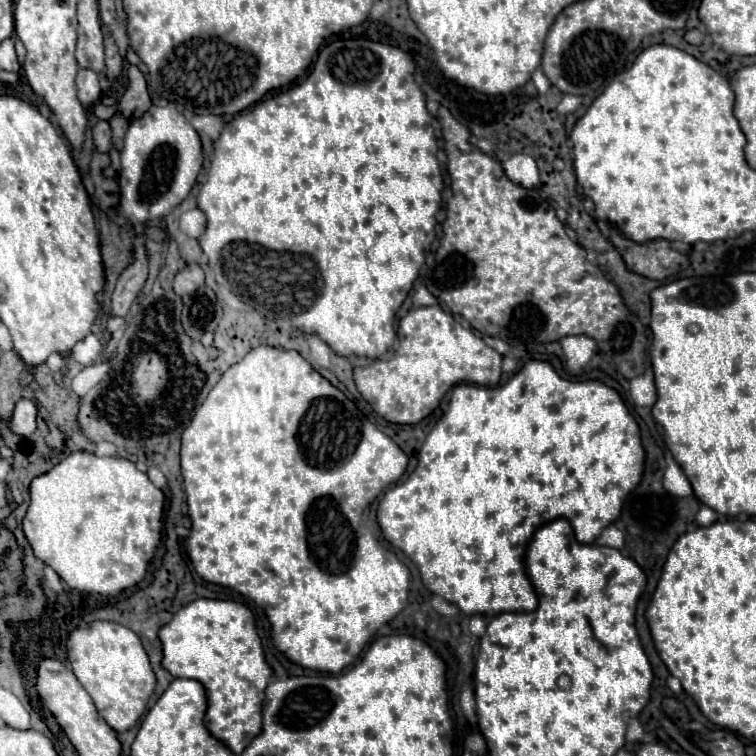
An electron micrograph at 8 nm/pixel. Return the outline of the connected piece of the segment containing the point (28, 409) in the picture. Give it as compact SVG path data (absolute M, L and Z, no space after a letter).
M22 398L18 404L16 404L16 410L14 410L14 416L10 420L10 428L12 432L20 434L20 436L30 436L34 430L36 430L36 406L32 400L26 400Z

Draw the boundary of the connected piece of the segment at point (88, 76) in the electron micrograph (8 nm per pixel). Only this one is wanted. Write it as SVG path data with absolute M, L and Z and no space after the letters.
M88 68L78 70L76 86L78 86L78 98L80 98L82 106L86 106L86 108L96 104L96 100L100 100L100 96L102 96L100 76L94 70L88 70Z

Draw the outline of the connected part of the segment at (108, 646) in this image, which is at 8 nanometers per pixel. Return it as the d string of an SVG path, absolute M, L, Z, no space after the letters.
M94 622L90 628L76 628L70 634L68 660L78 682L92 696L100 716L118 734L134 728L156 688L156 676L140 638L130 628L116 622Z

